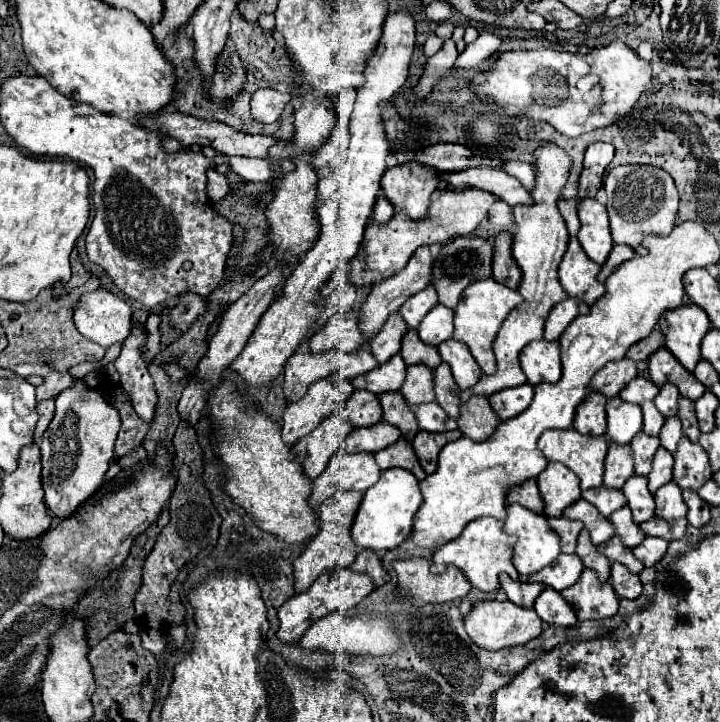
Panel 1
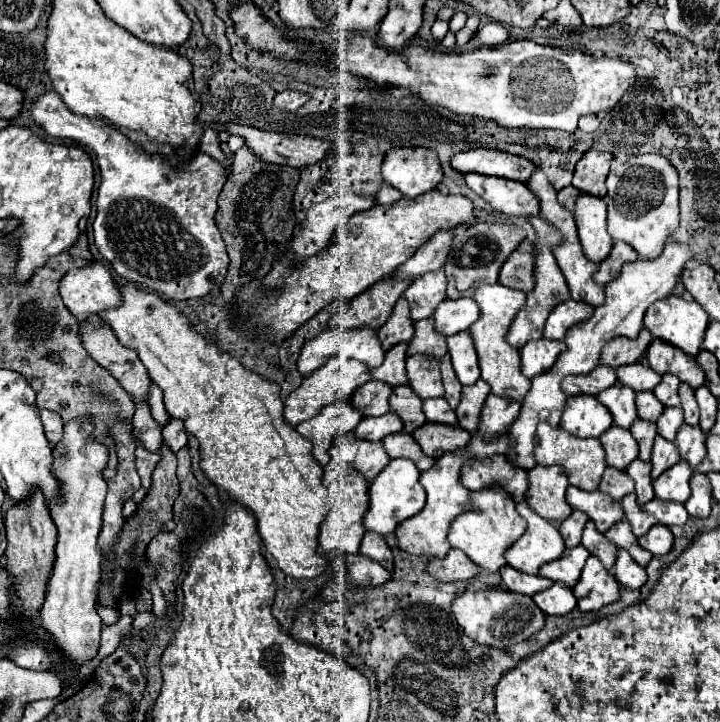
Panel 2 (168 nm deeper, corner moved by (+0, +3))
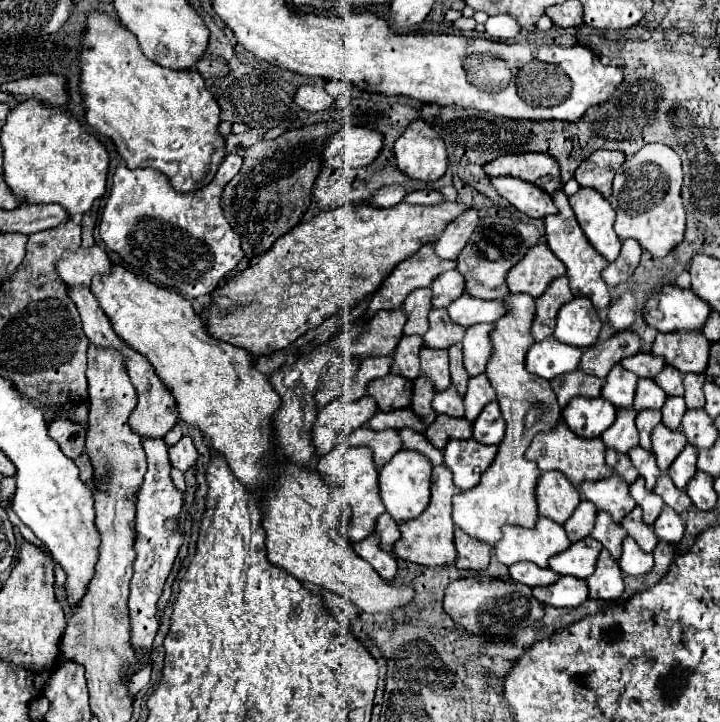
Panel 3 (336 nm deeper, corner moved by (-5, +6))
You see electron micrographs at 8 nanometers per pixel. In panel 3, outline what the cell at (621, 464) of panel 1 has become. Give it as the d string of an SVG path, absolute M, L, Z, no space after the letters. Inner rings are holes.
M619 408L617 420L613 422L613 426L601 434L605 446L615 448L617 452L623 452L623 454L627 454L629 448L635 448L639 444L635 418L637 418L635 408Z

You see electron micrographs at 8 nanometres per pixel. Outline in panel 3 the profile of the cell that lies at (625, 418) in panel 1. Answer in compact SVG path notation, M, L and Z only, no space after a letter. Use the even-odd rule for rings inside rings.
M613 366L603 384L601 396L609 400L615 408L633 408L637 380L639 378L633 372L627 372L623 366Z

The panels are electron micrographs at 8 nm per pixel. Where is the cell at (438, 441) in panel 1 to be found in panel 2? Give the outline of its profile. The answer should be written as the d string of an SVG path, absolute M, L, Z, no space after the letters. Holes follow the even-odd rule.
M424 423L420 429L412 433L422 451L434 459L442 457L446 451L454 451L458 447L466 447L470 441L470 433L462 431L458 425L438 425Z

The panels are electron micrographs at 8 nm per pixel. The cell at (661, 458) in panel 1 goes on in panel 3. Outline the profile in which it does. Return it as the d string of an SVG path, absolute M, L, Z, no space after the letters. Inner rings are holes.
M659 424L653 430L651 440L653 440L653 452L657 456L657 466L663 472L669 470L669 466L673 464L673 460L679 456L681 448L687 444L687 438L683 436L683 432L669 430L663 424Z

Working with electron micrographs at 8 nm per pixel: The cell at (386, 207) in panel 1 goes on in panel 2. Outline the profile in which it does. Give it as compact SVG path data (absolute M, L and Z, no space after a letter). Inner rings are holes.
M384 185L378 193L376 193L376 203L394 203L402 197L402 193L390 185Z

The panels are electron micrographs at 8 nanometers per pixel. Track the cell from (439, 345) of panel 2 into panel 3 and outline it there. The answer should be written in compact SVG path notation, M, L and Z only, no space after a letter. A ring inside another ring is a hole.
M447 308L431 310L429 312L429 330L423 336L425 346L429 346L429 348L451 348L453 344L463 340L465 330L467 328L463 328L461 324L455 324L449 318Z

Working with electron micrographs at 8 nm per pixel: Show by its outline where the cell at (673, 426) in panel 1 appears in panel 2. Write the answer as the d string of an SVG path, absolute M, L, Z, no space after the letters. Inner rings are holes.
M666 407L664 413L660 415L660 419L656 421L658 425L658 433L668 439L674 441L676 433L680 429L680 425L684 423L684 415L682 415L682 407Z

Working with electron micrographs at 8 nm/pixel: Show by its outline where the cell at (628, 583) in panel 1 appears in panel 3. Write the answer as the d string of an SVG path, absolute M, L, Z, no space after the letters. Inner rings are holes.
M631 536L623 540L623 554L619 558L619 566L629 576L645 576L653 568L653 554L647 554L639 548Z

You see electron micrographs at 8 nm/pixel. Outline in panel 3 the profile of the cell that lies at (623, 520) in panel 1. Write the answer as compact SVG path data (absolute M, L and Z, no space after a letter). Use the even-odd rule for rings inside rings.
M639 476L639 478L635 480L635 484L631 484L631 496L635 498L637 506L643 508L643 522L651 526L651 524L655 522L655 518L661 514L663 500L661 500L655 492L651 492L651 490L645 488L643 476Z

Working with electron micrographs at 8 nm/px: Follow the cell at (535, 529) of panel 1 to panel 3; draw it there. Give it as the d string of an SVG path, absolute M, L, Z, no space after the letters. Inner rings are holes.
M539 518L533 528L503 526L501 532L503 538L495 544L495 556L505 566L511 566L519 560L529 560L541 568L547 568L551 556L571 546L563 526L547 518Z

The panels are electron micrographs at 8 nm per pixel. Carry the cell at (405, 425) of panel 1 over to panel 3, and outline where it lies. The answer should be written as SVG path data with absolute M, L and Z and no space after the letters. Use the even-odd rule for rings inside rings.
M419 376L415 380L415 386L413 386L413 404L411 404L411 408L415 412L419 412L419 416L425 420L425 424L435 422L435 418L437 418L437 414L431 406L433 396L435 396L433 382L427 376Z

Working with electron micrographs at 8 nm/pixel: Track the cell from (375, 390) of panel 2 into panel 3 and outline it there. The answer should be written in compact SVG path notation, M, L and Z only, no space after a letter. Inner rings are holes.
M389 374L383 380L375 380L367 386L367 392L375 396L379 410L409 408L411 390L413 390L413 382L403 376L395 376L395 374Z

